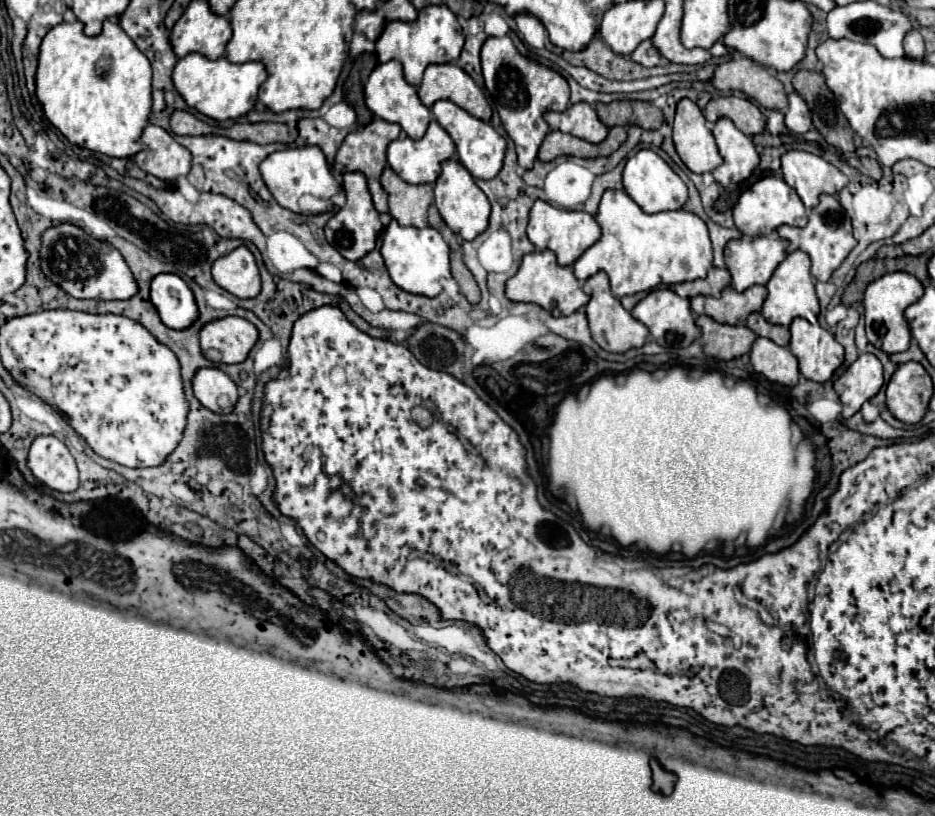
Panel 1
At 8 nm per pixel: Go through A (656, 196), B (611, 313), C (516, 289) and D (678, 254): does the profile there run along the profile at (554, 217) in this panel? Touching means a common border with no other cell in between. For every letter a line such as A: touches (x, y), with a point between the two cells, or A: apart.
A: apart
B: apart
C: touches (555, 256)
D: touches (593, 243)

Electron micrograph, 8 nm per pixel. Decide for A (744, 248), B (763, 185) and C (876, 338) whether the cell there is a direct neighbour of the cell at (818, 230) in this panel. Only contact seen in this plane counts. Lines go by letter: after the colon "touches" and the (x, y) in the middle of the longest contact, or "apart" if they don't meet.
A: touches (783, 240)
B: touches (793, 225)
C: apart

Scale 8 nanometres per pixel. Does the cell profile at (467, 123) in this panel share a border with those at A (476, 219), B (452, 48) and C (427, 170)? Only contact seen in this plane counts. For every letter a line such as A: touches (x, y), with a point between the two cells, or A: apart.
A: touches (466, 167)
B: apart
C: touches (448, 133)

